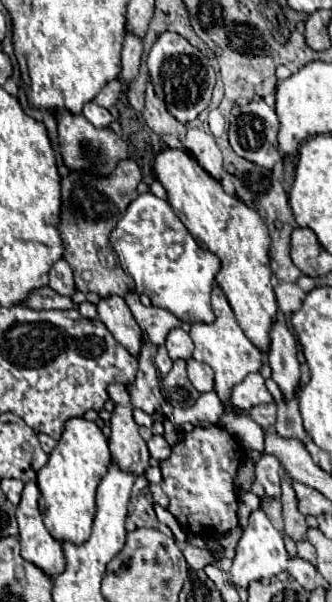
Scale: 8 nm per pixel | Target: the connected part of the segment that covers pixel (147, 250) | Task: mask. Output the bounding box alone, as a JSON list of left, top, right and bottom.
[111,191,219,323]

